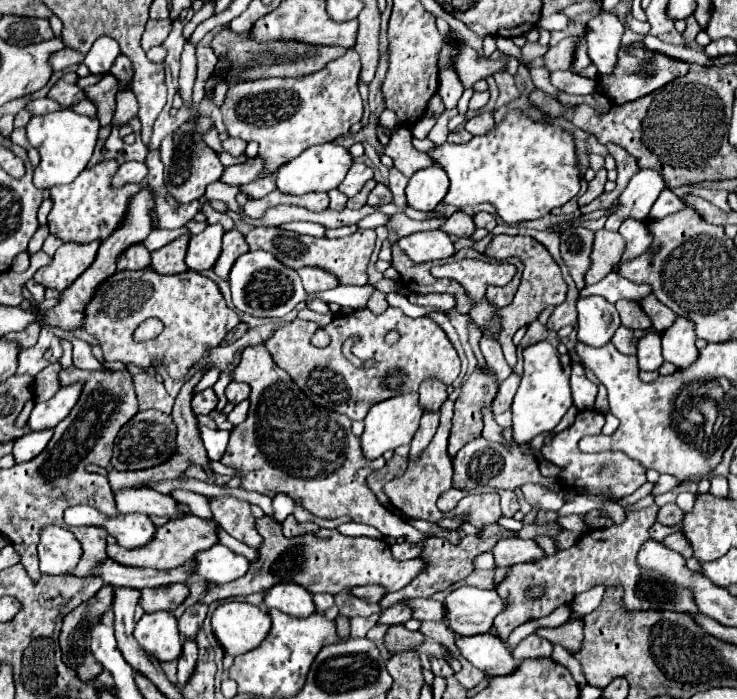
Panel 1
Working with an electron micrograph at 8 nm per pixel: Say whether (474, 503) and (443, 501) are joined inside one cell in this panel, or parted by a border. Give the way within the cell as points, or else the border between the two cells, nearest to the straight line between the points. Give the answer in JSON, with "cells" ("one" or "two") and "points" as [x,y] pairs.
{"cells":"two","points":[[450,515],[451,511],[454,511],[456,509],[456,506],[460,503],[460,500],[462,500],[462,498],[465,498],[468,492]]}

